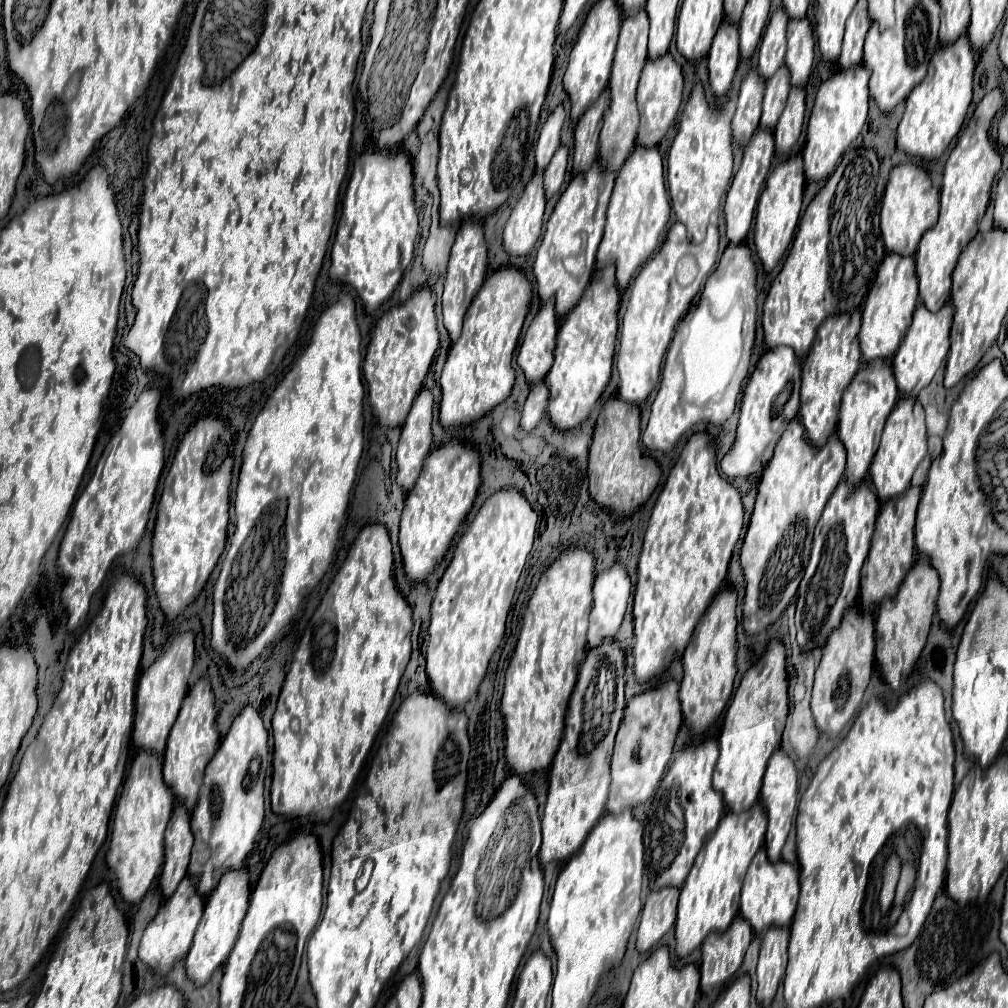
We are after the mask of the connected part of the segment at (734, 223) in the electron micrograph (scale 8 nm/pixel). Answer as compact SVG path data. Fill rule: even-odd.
M759 128L759 130L755 130L749 144L745 146L741 168L735 174L731 188L727 192L727 198L725 198L723 210L725 210L725 220L727 220L727 238L731 244L739 244L751 228L751 220L753 220L753 212L755 212L755 206L757 206L757 200L761 194L761 186L771 168L771 158L773 158L773 132L767 128Z

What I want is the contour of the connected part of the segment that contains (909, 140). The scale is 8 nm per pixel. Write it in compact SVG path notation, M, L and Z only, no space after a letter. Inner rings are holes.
M967 34L959 36L951 46L941 46L931 56L927 66L925 80L915 86L915 90L907 98L905 114L897 128L897 148L911 154L921 156L925 160L939 158L951 140L959 134L967 108L971 104L971 86L973 86L973 70L975 70L975 54Z

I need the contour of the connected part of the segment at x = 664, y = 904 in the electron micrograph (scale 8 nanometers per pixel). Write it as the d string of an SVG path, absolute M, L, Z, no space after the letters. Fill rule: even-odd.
M673 886L653 890L647 896L647 902L641 910L641 924L637 930L637 950L641 954L651 950L675 924L677 898L679 898L679 888Z

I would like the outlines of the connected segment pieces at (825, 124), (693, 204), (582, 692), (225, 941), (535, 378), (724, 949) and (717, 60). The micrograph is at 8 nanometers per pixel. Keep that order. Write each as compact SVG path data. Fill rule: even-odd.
M853 66L851 70L841 70L825 80L815 96L815 104L811 110L811 118L807 122L807 142L803 150L805 176L807 180L825 180L839 164L845 148L859 136L865 120L867 120L867 104L869 104L869 76L871 72L865 66Z
M695 84L689 100L677 120L677 134L667 156L667 184L671 196L671 210L679 222L687 226L691 242L699 244L705 238L709 216L719 208L733 172L733 136L731 118L735 104L729 100L725 106L713 110L703 94L703 86Z
M603 640L597 648L591 648L587 652L587 658L579 668L577 684L573 688L565 716L563 740L551 764L547 806L541 820L541 864L547 864L551 860L569 860L583 846L587 834L605 812L609 790L609 760L625 708L623 688L625 652L619 644L613 646L611 640Z
M243 868L243 870L227 870L227 874L223 874L223 878L219 880L219 886L205 898L205 912L197 926L189 954L185 958L187 976L197 986L203 986L211 978L215 968L227 960L227 956L237 940L241 922L245 918L245 912L249 906L249 894L251 894L249 872Z
M549 298L533 318L517 356L517 364L525 372L529 384L541 382L547 376L553 364L557 330L559 330L559 318L555 314L555 304Z
M741 916L725 932L709 934L701 946L701 992L723 986L741 966L751 942L751 926Z
M727 20L721 22L711 50L707 54L709 62L709 82L715 92L715 96L723 96L733 80L733 74L737 70L739 62L739 34L737 24L731 24Z

